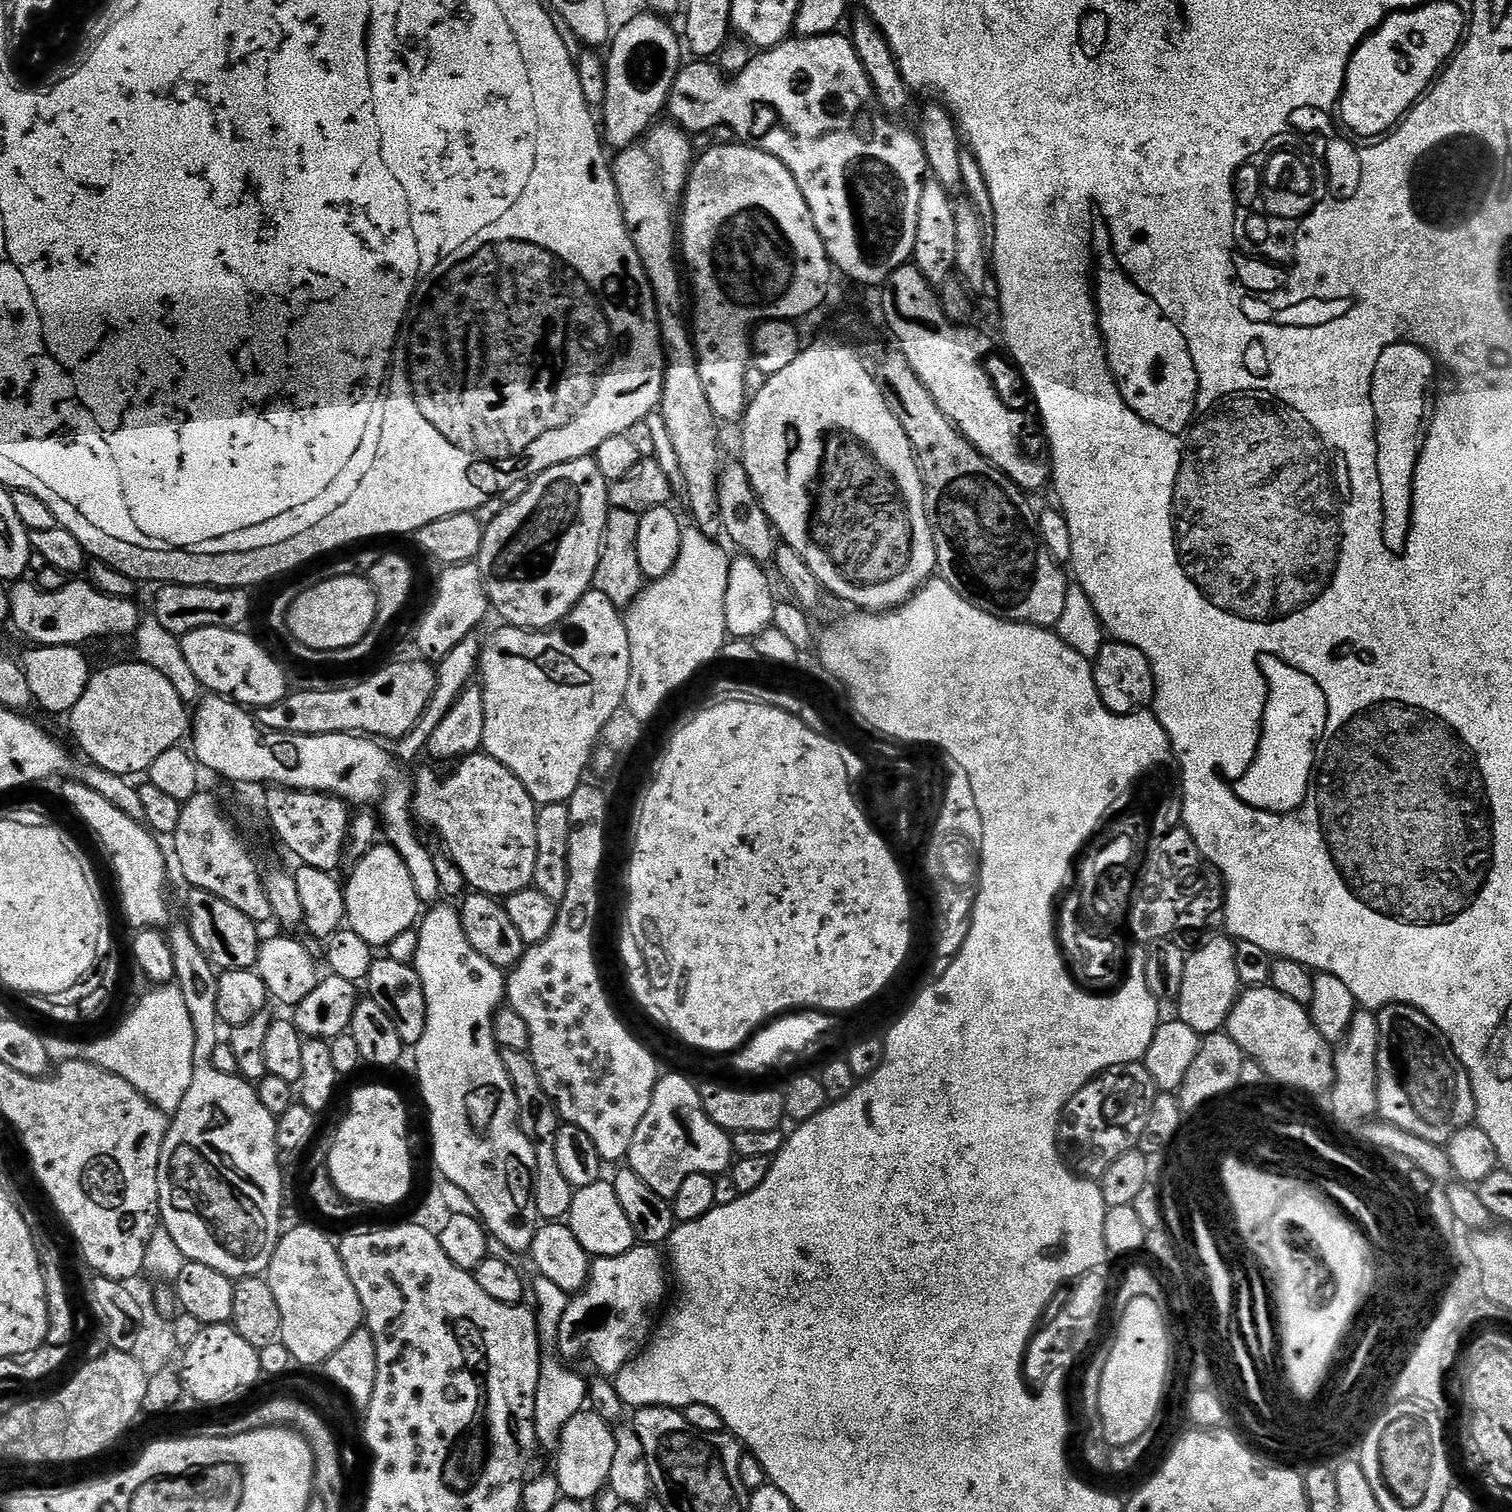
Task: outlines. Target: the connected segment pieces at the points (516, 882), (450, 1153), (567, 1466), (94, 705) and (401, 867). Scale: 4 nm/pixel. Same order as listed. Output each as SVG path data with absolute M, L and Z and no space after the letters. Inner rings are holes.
M485 754L466 756L453 768L456 769L445 780L432 768L424 768L414 776L413 817L423 827L424 824L428 828L436 827L469 889L484 892L487 896L507 898L518 890L533 887L534 858L538 858L538 838L534 834L538 805L526 787L502 762Z
M437 903L423 913L418 924L420 937L414 961L426 994L426 1030L414 1045L416 1080L420 1083L420 1096L428 1107L432 1156L441 1172L439 1175L470 1194L476 1216L489 1237L502 1242L502 1246L512 1252L528 1254L541 1223L532 1193L536 1155L530 1138L526 1138L520 1129L518 1098L510 1074L506 1074L502 1049L494 1034L494 1017L506 1000L506 976L502 969L494 966L494 962L486 962L486 958L470 946L466 930L462 930L459 911L444 903Z
M591 1410L582 1411L566 1422L566 1430L560 1439L560 1450L554 1456L554 1475L560 1484L561 1493L567 1499L569 1496L569 1501L589 1502L600 1491L605 1491L610 1465L614 1463L615 1445L615 1431Z
M133 663L93 671L78 706L70 713L72 736L88 755L85 757L102 770L125 778L147 773L158 757L177 747L190 732L189 705L178 696L170 679L152 666Z
M387 842L377 843L364 857L355 861L354 867L356 869L349 874L344 884L344 901L348 911L347 927L376 950L394 942L398 934L413 931L421 919L422 905L418 898L418 890L414 890L414 882L410 879L410 870L406 870L406 862L402 862L398 850L394 850Z

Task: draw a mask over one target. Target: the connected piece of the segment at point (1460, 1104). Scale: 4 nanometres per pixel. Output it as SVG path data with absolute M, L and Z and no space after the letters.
M1388 1004L1385 1008L1376 1012L1376 1022L1378 1024L1378 1054L1376 1055L1376 1093L1378 1094L1378 1116L1383 1123L1393 1124L1396 1128L1406 1130L1410 1134L1414 1134L1418 1138L1426 1138L1426 1142L1434 1142L1435 1144L1447 1145L1450 1138L1454 1138L1454 1134L1458 1134L1458 1130L1469 1127L1476 1119L1476 1099L1472 1093L1472 1083L1468 1077L1468 1072L1462 1066L1462 1062L1457 1060L1452 1052L1448 1039L1444 1037L1438 1030L1438 1026L1434 1026L1434 1022L1430 1022L1430 1018L1426 1018L1426 1014L1422 1014L1411 1004Z

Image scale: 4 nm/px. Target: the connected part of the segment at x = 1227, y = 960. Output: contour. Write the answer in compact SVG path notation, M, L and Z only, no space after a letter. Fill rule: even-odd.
M1212 934L1201 948L1189 951L1184 958L1182 986L1178 1003L1178 1018L1196 1032L1207 1034L1221 1031L1228 1023L1228 1016L1242 991L1238 966L1234 966L1235 943L1227 935Z

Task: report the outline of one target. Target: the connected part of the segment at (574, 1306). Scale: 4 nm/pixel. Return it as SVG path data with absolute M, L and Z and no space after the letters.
M635 1246L624 1256L593 1259L587 1284L569 1299L566 1314L562 1314L559 1355L564 1358L584 1355L597 1368L596 1372L601 1377L615 1377L621 1365L629 1364L635 1356L639 1356L650 1339L654 1328L652 1312L659 1310L664 1291L668 1288L664 1272L666 1276L666 1260L661 1249L656 1246Z

